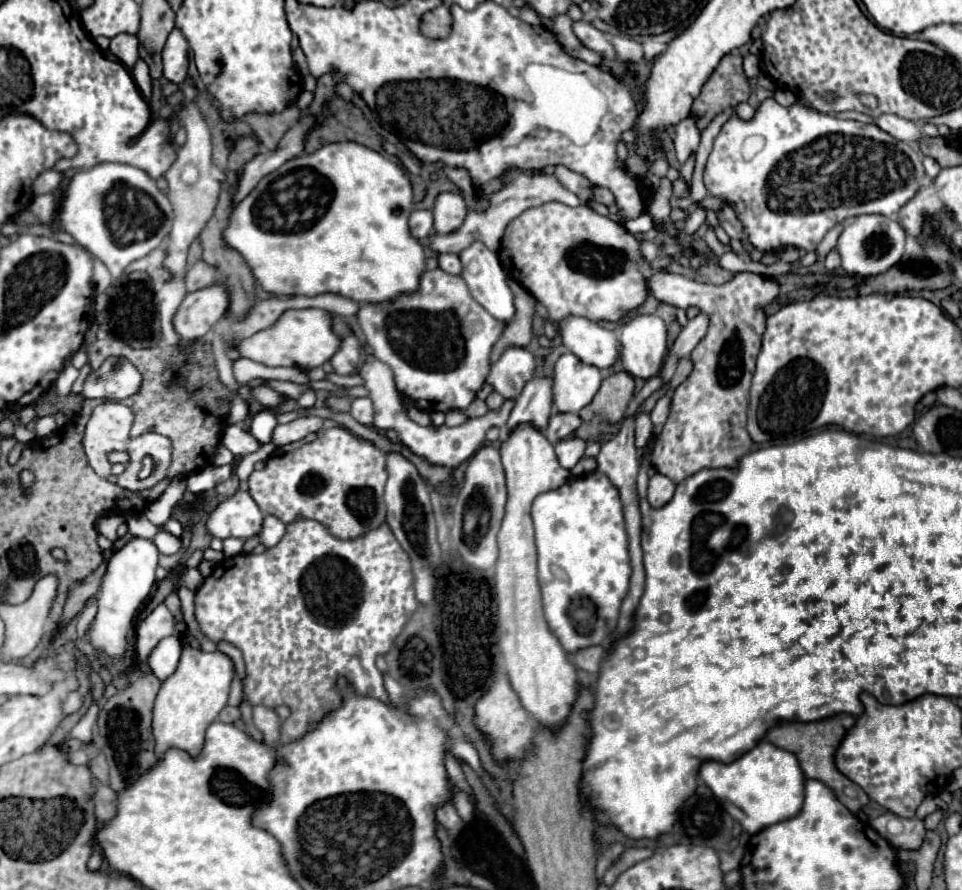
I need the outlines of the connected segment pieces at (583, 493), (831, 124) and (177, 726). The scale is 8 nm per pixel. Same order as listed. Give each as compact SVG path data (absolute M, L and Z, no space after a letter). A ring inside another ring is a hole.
M599 470L585 474L585 476L571 478L569 482L565 482L565 486L559 486L557 490L537 496L533 502L533 508L531 508L531 516L533 516L533 524L535 524L535 544L537 544L537 556L539 556L539 582L541 582L541 594L543 594L543 610L545 610L545 620L547 620L551 632L559 638L559 642L563 644L563 648L569 654L575 654L579 648L585 648L585 646L601 644L617 626L619 608L629 590L629 578L631 578L629 548L627 548L629 542L627 542L627 534L625 534L625 520L623 520L621 496L617 494L617 486L613 486L613 482L609 482L609 478L605 478L605 474L601 474Z
M767 98L751 120L731 116L723 124L709 154L703 180L713 196L721 198L735 210L743 224L745 240L759 252L773 252L785 246L815 250L823 236L847 218L859 214L891 216L893 212L899 212L919 190L923 174L923 164L917 152L907 142L881 132L873 124L819 114L799 104L781 106L773 98ZM881 146L885 146L885 154L881 150L875 152L875 148Z
M187 642L183 644L177 670L165 682L161 682L161 690L155 698L153 736L157 742L155 754L159 758L167 748L181 748L191 756L197 756L201 752L207 726L227 704L233 676L235 664L225 652L203 652L201 648L193 648Z

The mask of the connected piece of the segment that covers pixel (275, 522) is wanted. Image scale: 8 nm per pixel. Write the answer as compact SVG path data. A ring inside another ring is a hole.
M267 514L263 518L263 528L261 528L261 534L259 534L261 542L267 548L271 548L271 546L275 546L281 540L283 534L285 534L285 524L279 518L273 518L271 514Z

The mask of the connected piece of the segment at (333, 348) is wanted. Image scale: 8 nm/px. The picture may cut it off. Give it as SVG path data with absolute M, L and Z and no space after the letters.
M285 310L281 318L267 330L261 330L237 344L243 358L265 366L295 366L301 370L311 370L323 366L339 350L339 336L331 328L331 316L325 310Z

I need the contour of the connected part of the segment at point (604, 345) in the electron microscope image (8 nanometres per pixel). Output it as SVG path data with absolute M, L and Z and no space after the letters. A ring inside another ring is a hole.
M573 314L557 324L559 324L557 334L561 336L563 346L569 348L579 360L583 360L585 364L593 364L601 370L613 366L621 352L617 332L597 326L597 322Z

